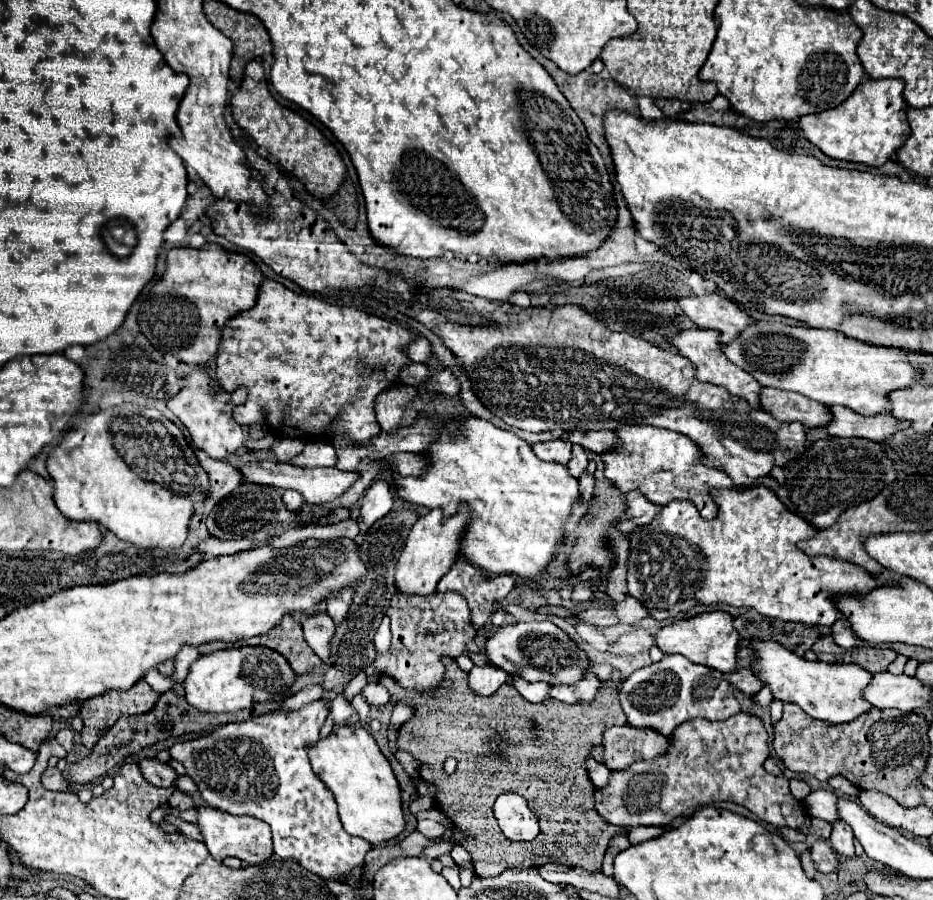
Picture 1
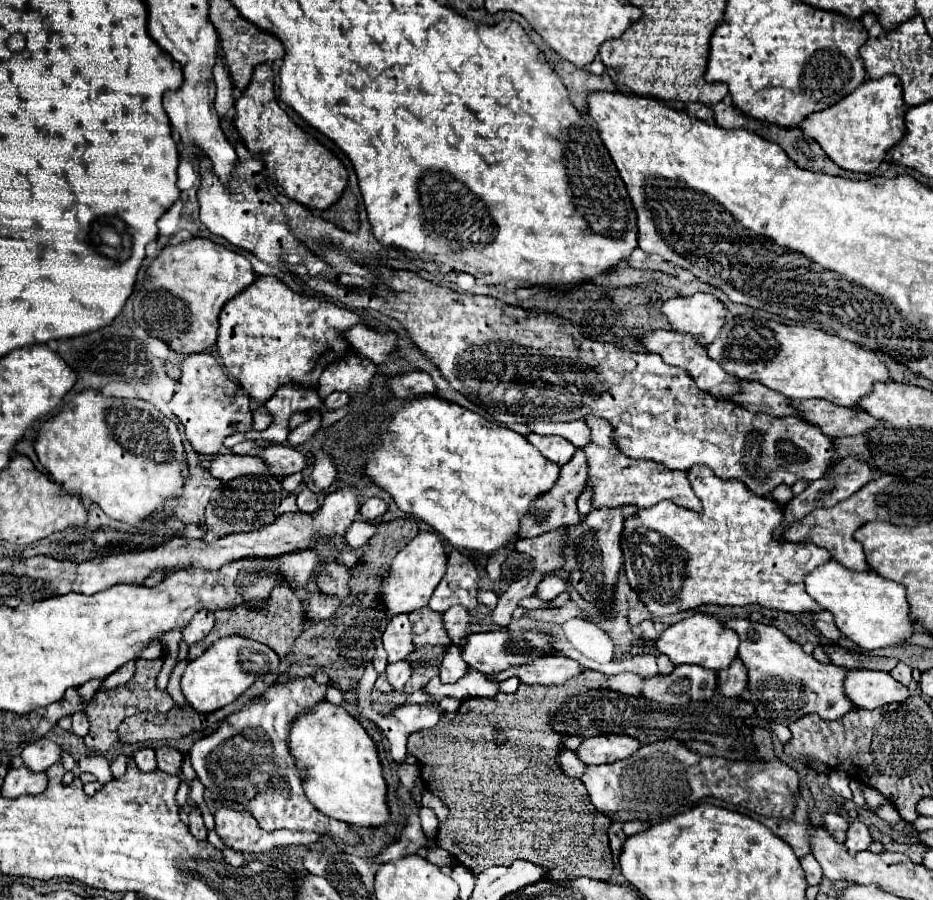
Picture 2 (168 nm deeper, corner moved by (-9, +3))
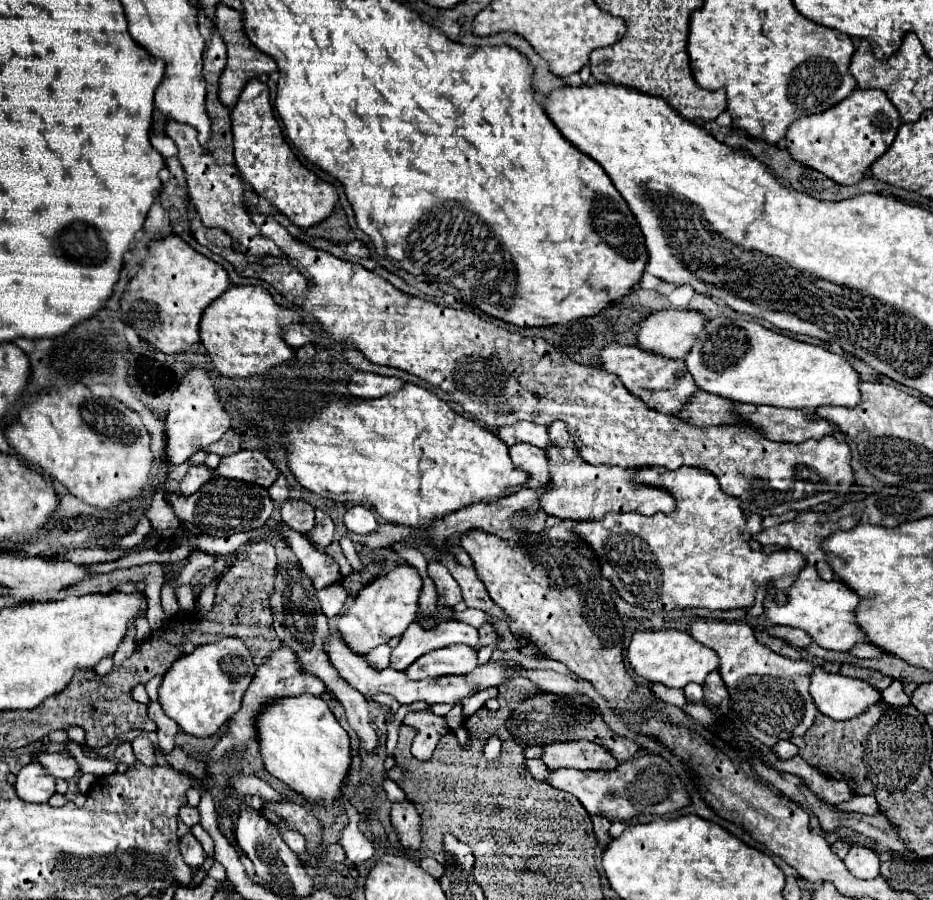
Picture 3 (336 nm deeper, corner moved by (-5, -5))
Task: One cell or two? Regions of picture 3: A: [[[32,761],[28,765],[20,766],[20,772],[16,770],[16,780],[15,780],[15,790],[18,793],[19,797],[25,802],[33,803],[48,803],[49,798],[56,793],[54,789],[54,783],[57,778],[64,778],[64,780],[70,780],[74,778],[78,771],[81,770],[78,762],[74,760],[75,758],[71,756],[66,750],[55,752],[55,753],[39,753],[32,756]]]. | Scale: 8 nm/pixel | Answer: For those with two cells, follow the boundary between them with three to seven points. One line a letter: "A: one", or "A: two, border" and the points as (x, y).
A: two, border (32, 760), (36, 760), (56, 778)

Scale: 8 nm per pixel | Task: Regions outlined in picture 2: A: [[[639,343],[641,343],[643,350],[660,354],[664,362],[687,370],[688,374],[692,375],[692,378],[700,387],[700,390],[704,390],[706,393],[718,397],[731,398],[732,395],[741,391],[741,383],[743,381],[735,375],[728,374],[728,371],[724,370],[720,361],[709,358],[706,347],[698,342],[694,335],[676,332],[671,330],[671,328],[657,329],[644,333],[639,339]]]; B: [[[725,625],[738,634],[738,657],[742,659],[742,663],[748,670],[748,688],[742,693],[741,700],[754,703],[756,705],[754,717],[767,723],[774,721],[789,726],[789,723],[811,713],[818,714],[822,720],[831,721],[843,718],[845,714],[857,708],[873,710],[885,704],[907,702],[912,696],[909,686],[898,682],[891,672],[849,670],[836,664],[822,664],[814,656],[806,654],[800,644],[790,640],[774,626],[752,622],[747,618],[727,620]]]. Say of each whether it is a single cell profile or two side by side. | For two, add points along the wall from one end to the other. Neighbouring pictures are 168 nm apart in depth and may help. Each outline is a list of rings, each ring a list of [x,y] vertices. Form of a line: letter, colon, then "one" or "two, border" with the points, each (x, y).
A: one
B: two, border (849, 670), (843, 682), (843, 689), (856, 708)

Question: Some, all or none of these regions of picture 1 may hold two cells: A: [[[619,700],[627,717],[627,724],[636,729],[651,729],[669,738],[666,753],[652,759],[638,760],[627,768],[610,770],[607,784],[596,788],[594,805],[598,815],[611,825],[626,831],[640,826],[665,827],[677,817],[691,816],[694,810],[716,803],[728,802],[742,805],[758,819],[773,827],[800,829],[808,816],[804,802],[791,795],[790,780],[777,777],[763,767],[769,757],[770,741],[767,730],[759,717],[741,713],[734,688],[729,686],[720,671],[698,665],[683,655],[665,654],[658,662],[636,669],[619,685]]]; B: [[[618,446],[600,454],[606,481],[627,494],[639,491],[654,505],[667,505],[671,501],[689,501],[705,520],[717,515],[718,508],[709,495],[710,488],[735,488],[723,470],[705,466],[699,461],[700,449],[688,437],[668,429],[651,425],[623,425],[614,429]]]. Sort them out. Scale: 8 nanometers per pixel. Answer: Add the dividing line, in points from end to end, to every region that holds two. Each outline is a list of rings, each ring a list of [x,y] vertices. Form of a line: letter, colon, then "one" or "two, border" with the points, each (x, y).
A: two, border (740, 712), (718, 721), (701, 718), (685, 720), (673, 730), (670, 737)
B: one

